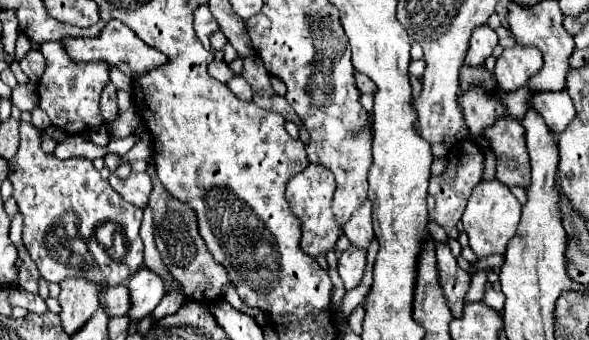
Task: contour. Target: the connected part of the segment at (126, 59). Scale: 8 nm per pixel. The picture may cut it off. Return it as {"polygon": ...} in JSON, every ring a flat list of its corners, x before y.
{"polygon":[[121,20,107,22,105,28,93,38,71,38,71,36,67,36,61,40,61,44,65,46,65,50,73,62,107,62,107,64,117,66,129,78,137,78,139,74,147,72,149,68,155,68,155,66,165,62,165,54,153,50,151,46,145,46,145,42,141,38,137,38,135,32,129,26,125,26]]}

